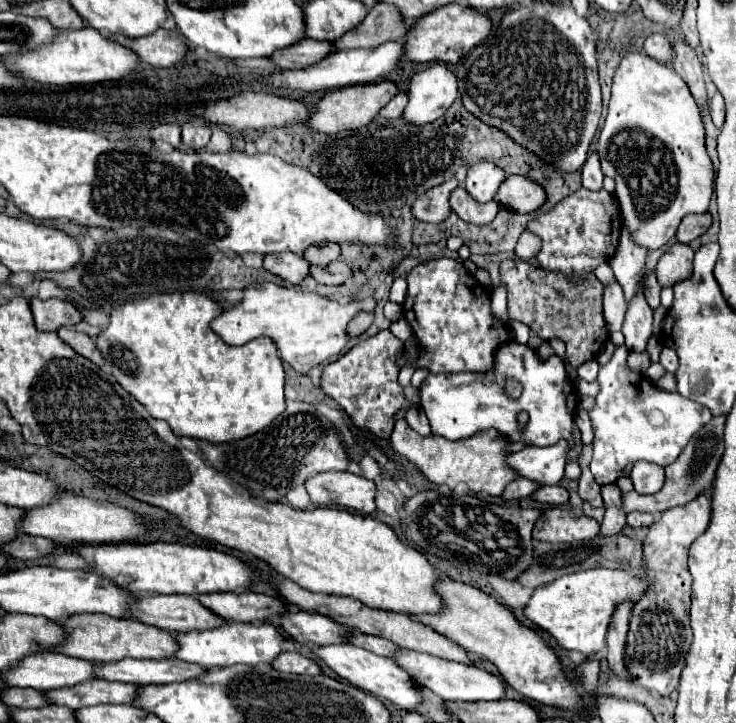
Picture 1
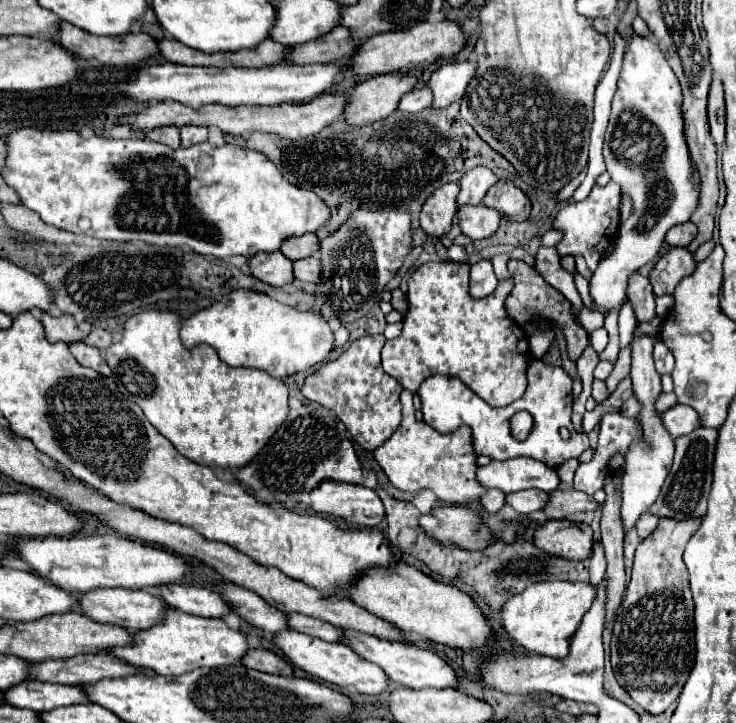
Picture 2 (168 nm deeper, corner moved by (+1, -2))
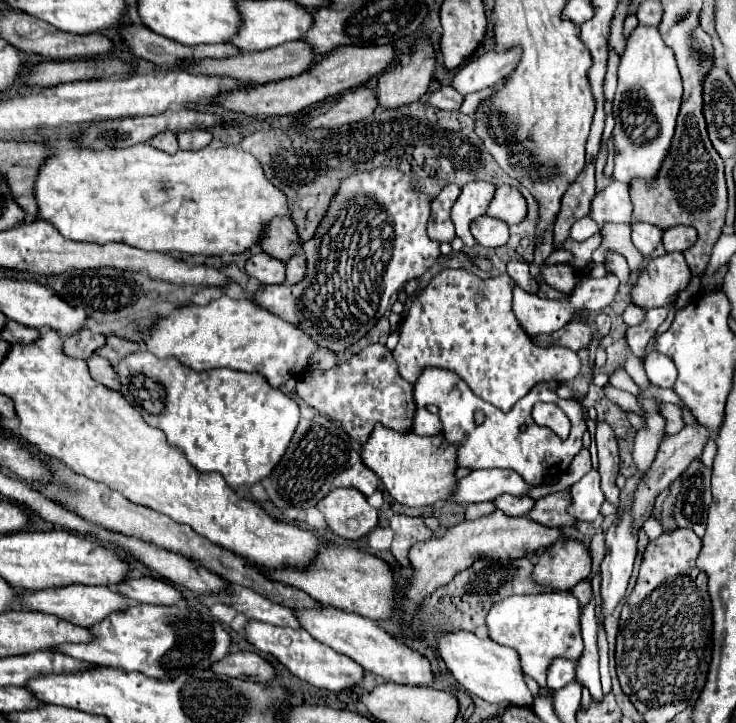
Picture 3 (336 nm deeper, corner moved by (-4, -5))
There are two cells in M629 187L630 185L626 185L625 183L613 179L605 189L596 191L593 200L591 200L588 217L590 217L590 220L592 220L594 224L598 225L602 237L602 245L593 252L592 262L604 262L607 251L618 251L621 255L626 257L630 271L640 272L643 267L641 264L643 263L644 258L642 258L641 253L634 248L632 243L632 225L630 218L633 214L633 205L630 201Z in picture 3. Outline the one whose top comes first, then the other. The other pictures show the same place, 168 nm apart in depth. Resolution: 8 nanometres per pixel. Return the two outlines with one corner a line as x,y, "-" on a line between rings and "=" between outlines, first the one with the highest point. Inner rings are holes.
613,179
605,189
595,192
588,217
598,228
604,228
605,224
631,223
633,205
630,201
629,187
630,185
=
605,224
604,228
600,228
600,235
602,237
602,245
596,249
592,254
592,262
604,262
606,253
609,250
618,251
624,255
628,261
630,271
639,271
643,267
644,258
638,252
632,243
630,224

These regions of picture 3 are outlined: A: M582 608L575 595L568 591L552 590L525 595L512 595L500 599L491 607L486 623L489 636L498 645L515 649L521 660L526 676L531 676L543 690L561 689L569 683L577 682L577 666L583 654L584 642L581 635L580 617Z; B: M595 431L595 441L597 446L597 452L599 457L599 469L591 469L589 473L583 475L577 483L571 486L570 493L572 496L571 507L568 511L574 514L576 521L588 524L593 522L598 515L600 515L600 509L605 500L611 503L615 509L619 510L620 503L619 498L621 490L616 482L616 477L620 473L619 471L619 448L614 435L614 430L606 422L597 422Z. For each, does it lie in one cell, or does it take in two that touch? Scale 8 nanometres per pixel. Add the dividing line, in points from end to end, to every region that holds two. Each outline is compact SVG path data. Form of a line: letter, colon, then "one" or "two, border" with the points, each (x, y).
A: two, border (578, 659), (556, 656), (545, 667), (546, 688)
B: two, border (598, 470), (600, 489), (606, 499)

